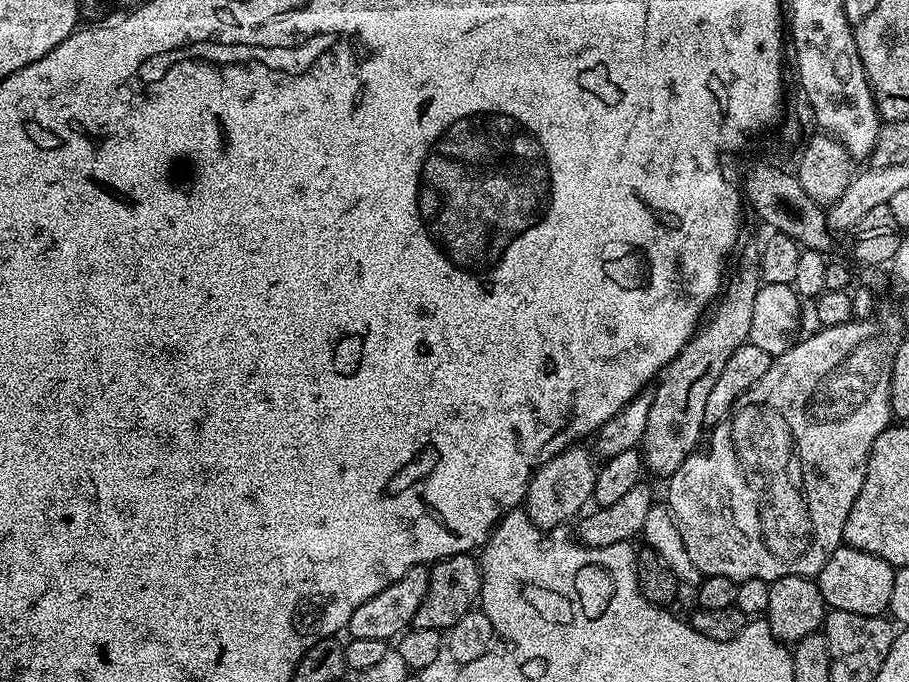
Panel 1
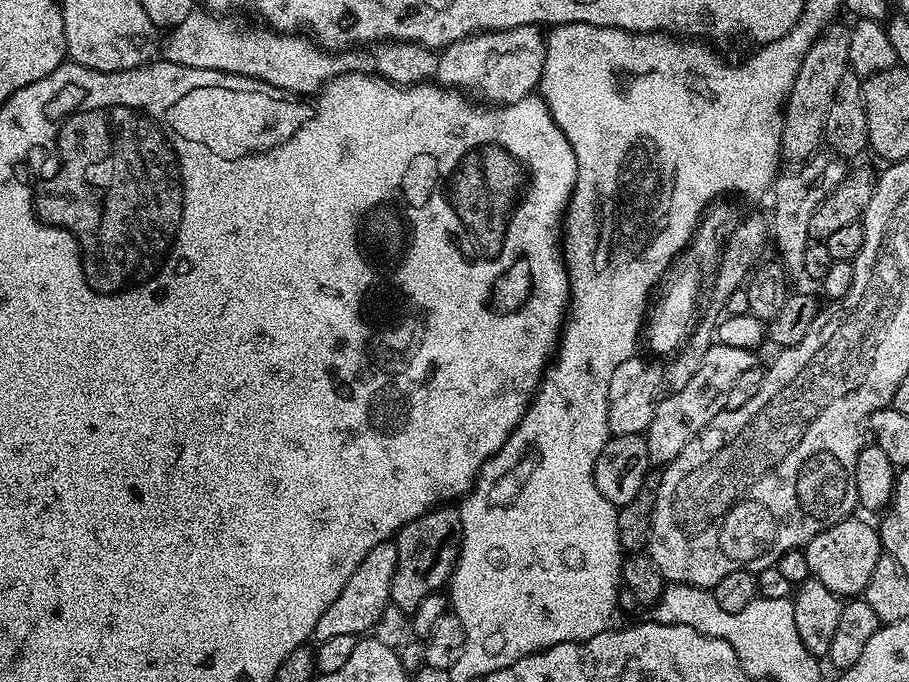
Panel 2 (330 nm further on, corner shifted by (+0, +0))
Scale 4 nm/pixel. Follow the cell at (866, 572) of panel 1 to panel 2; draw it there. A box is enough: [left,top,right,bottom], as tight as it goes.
[803,519,882,598]

